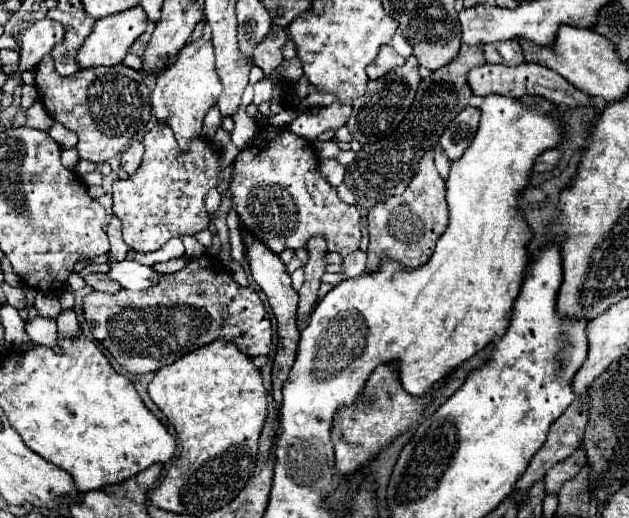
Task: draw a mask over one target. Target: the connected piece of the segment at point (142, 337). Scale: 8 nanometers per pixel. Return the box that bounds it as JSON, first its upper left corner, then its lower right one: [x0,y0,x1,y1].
[84,256,272,374]

